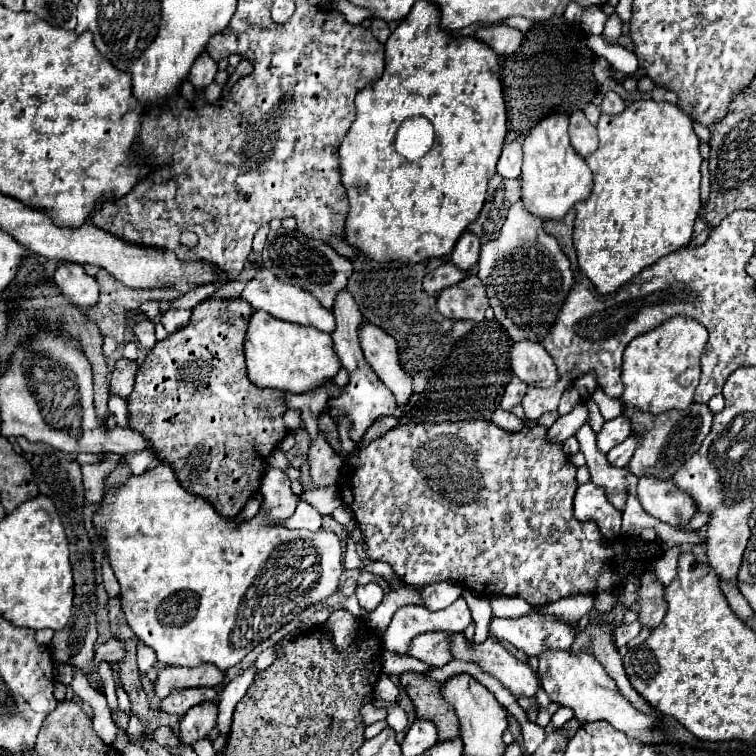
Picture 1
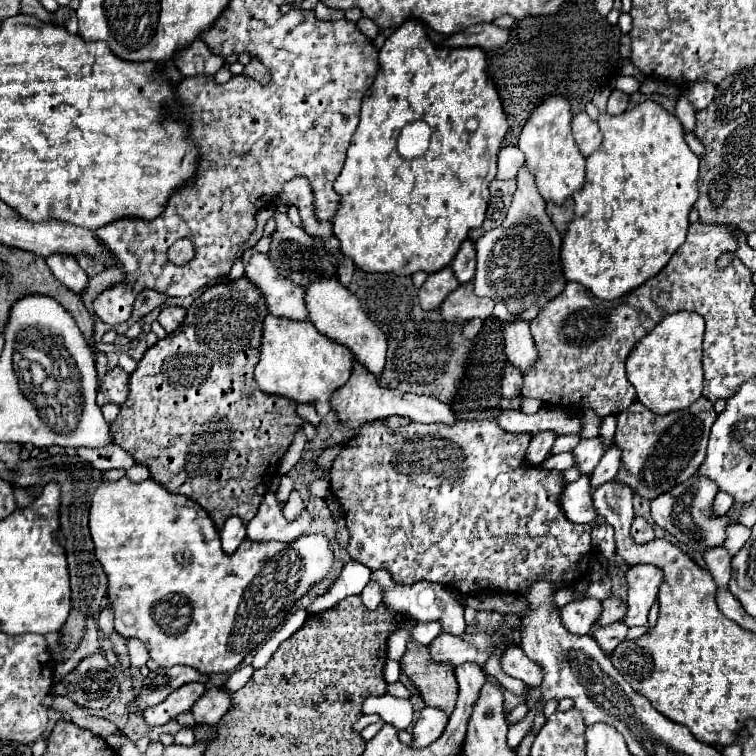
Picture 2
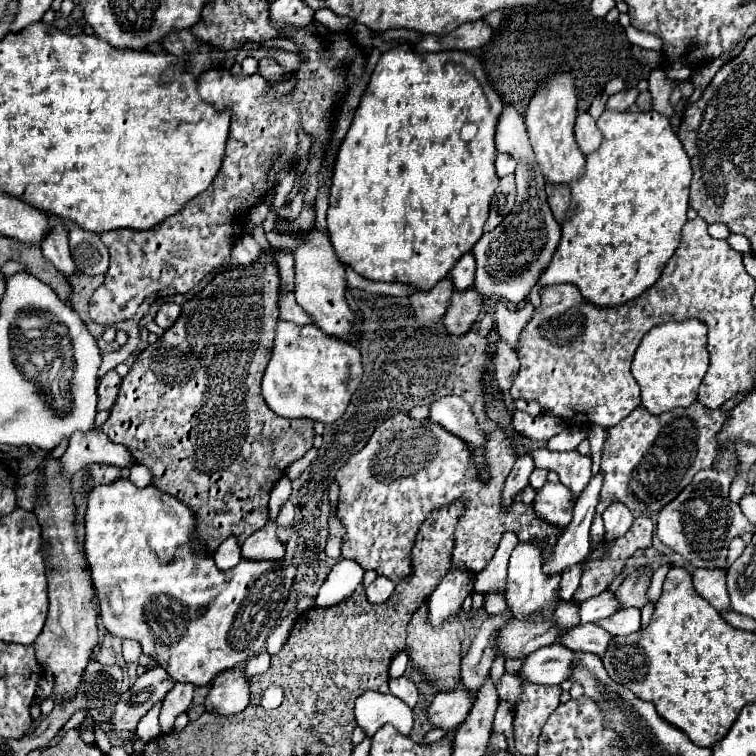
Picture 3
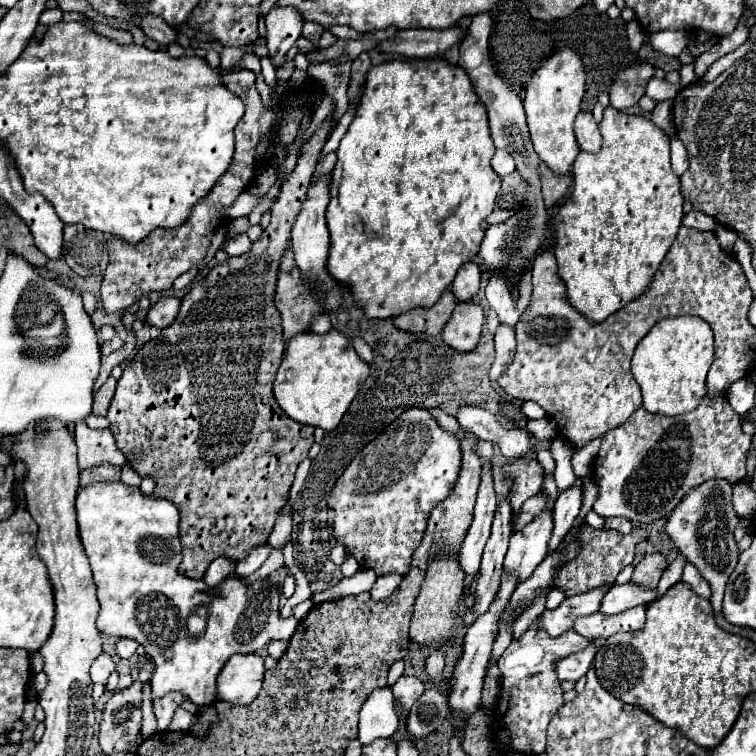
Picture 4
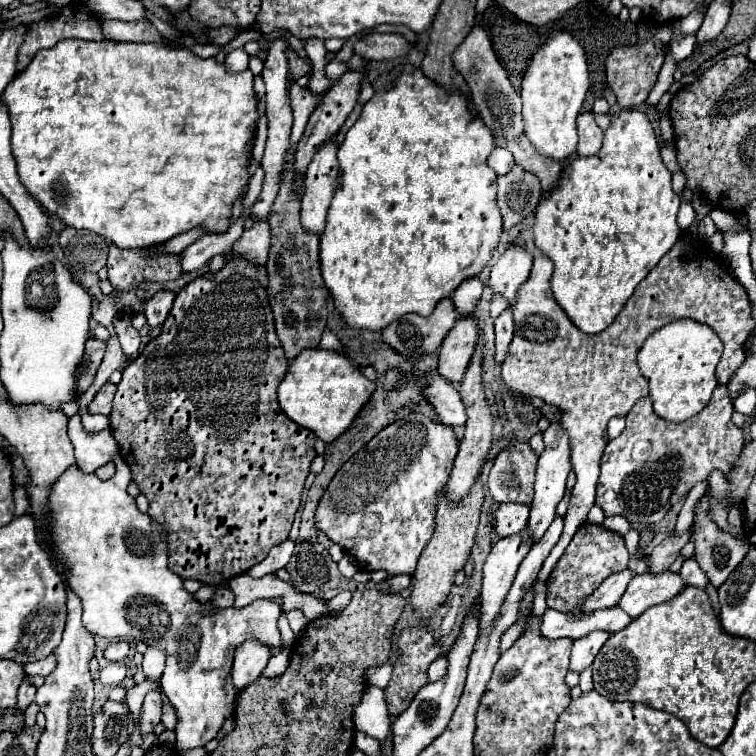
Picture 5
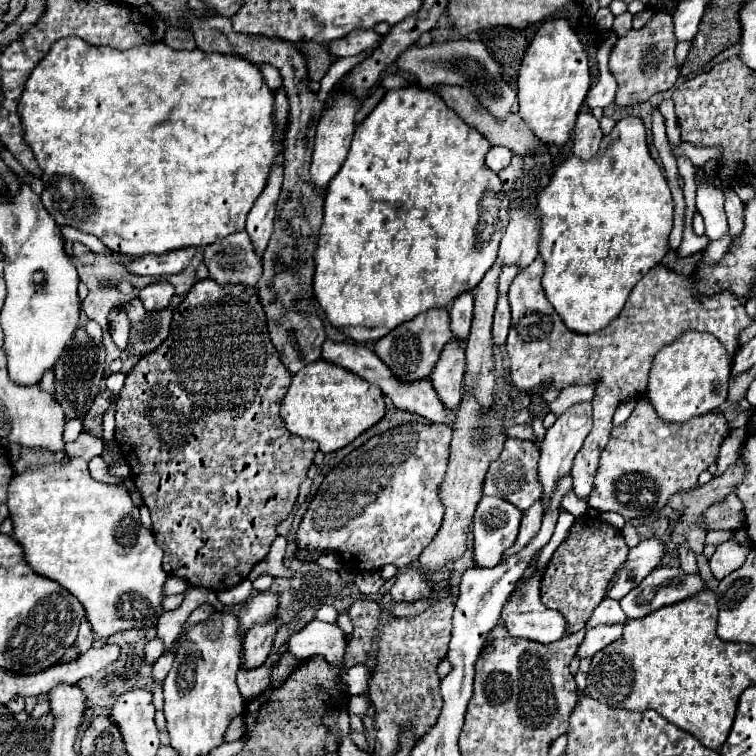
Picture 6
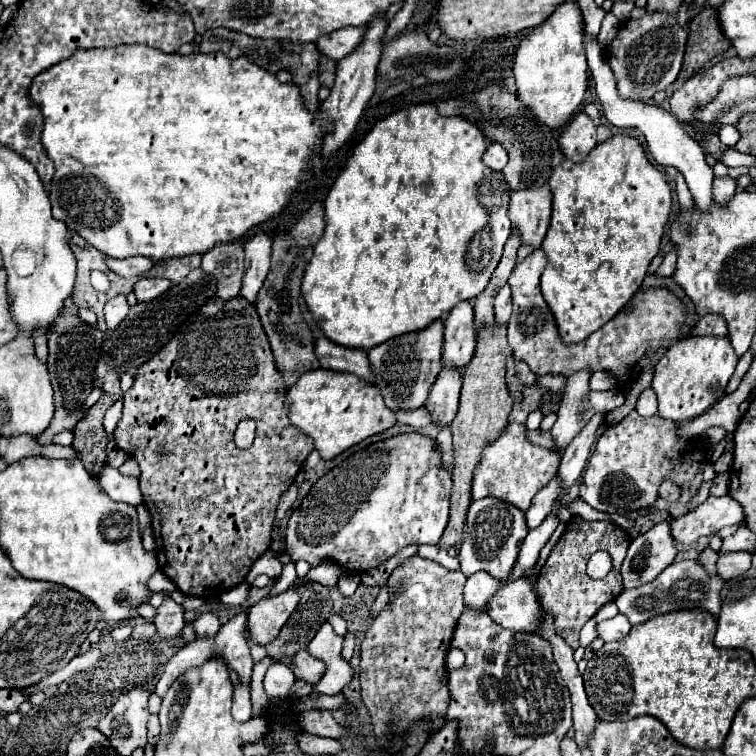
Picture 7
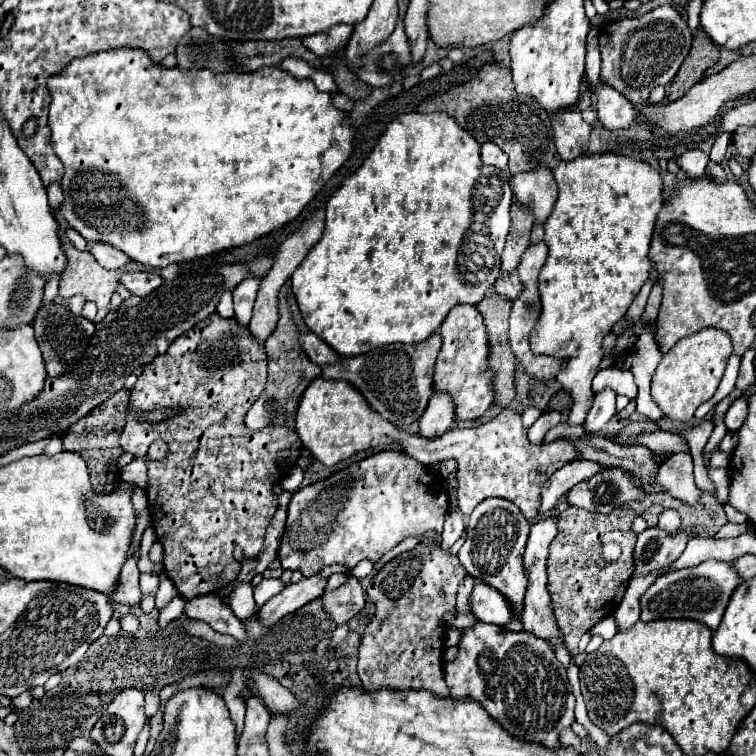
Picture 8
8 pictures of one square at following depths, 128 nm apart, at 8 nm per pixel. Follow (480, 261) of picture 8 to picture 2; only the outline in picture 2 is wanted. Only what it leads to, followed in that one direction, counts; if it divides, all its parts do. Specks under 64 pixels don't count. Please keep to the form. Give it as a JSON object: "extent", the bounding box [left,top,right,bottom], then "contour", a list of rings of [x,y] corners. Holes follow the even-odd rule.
{"extent":[332,20,508,276],"contour":[[[418,20],[404,22],[386,40],[386,44],[380,50],[378,62],[380,62],[380,74],[376,76],[372,88],[368,90],[368,94],[362,100],[360,124],[358,124],[358,128],[354,132],[352,142],[350,142],[344,168],[342,168],[340,176],[334,182],[334,190],[340,194],[340,206],[338,206],[338,210],[336,210],[334,218],[332,218],[332,232],[334,232],[334,236],[340,242],[340,252],[344,256],[348,256],[356,264],[356,268],[360,268],[364,272],[380,272],[380,274],[386,272],[386,274],[412,276],[412,274],[416,274],[416,272],[422,270],[426,274],[432,274],[432,272],[438,272],[438,270],[446,268],[454,260],[456,252],[460,250],[460,244],[470,238],[468,234],[470,234],[472,228],[482,228],[486,206],[488,206],[488,196],[490,196],[488,194],[488,186],[496,178],[496,156],[498,156],[500,144],[502,144],[502,140],[504,140],[504,136],[508,132],[508,120],[504,116],[502,102],[498,98],[494,82],[486,74],[486,54],[480,48],[436,48],[428,40],[428,36],[424,32],[424,26]],[[414,120],[424,120],[430,126],[430,130],[432,130],[432,138],[430,138],[428,152],[424,156],[418,156],[418,158],[406,162],[404,158],[400,158],[396,154],[396,138],[398,138],[400,130],[406,124],[414,122]]]}

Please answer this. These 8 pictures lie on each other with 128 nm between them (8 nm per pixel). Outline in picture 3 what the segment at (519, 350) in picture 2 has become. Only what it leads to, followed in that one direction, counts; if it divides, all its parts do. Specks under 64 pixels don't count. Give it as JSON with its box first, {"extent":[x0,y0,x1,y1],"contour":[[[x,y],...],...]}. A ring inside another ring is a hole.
{"extent":[494,302,534,346],"contour":[[[498,302],[494,306],[494,320],[500,338],[504,338],[510,346],[516,346],[520,332],[524,330],[528,318],[532,316],[532,310],[534,310],[532,302],[526,302],[522,310],[510,310],[506,304]]]}

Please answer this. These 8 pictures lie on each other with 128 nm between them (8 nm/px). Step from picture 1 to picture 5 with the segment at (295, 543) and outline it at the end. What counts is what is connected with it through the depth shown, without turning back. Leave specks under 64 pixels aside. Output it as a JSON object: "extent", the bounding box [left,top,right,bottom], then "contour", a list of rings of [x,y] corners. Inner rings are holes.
{"extent":[34,451,282,748],"contour":[[[116,451],[113,455],[112,461],[115,463],[116,471],[114,476],[106,482],[102,482],[100,478],[96,478],[96,474],[84,474],[78,466],[70,466],[62,478],[58,478],[54,484],[52,484],[52,490],[50,490],[50,496],[48,496],[48,504],[46,504],[46,510],[44,510],[44,518],[38,520],[34,516],[34,522],[36,522],[36,532],[40,530],[46,530],[46,536],[48,542],[54,542],[52,544],[52,556],[54,556],[54,562],[60,570],[60,574],[66,574],[66,580],[68,580],[68,586],[72,588],[74,594],[78,594],[78,598],[82,600],[82,608],[84,608],[84,616],[82,616],[82,624],[94,634],[94,636],[104,636],[104,638],[136,638],[136,640],[142,640],[146,642],[148,646],[156,644],[156,646],[162,646],[166,650],[166,668],[164,668],[164,674],[162,674],[162,680],[160,680],[160,688],[164,692],[164,696],[170,700],[172,708],[176,710],[176,716],[178,716],[178,722],[176,722],[176,740],[178,740],[178,748],[204,748],[206,742],[210,742],[212,738],[216,738],[218,730],[222,728],[222,724],[234,716],[234,710],[236,710],[236,686],[232,686],[232,680],[230,680],[230,670],[232,670],[232,662],[234,662],[234,650],[236,646],[240,646],[244,640],[248,638],[256,638],[268,646],[276,646],[280,648],[282,646],[282,638],[280,638],[280,632],[276,628],[276,622],[274,622],[274,604],[270,604],[270,600],[256,600],[252,602],[250,606],[246,608],[226,608],[226,610],[218,610],[218,612],[212,612],[212,610],[204,610],[202,604],[196,604],[194,596],[190,592],[186,592],[182,588],[182,580],[170,572],[168,568],[168,538],[166,538],[166,532],[164,528],[154,522],[148,514],[140,512],[138,506],[136,506],[136,500],[132,496],[128,496],[126,488],[128,488],[128,464],[122,460],[122,455],[119,451]]]}

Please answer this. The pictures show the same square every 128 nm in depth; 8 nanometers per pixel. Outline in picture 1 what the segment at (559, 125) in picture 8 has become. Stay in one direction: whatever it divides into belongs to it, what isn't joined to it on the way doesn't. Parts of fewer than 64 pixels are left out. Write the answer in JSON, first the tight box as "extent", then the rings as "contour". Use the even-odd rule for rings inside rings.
{"extent":[570,110,598,156],"contour":[[[576,110],[570,116],[570,142],[580,156],[590,156],[598,148],[598,132],[596,126],[588,122],[582,110]]]}

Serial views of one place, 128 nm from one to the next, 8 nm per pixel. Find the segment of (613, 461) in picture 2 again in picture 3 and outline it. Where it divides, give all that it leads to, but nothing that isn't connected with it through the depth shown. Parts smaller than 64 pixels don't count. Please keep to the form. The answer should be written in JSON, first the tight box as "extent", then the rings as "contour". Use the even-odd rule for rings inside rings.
{"extent":[544,472,602,574],"contour":[[[598,472],[580,494],[574,506],[572,522],[564,528],[564,534],[560,534],[560,542],[556,542],[556,550],[552,550],[552,558],[544,562],[544,574],[562,574],[566,568],[580,564],[588,556],[590,526],[596,514],[602,478],[602,472]]]}

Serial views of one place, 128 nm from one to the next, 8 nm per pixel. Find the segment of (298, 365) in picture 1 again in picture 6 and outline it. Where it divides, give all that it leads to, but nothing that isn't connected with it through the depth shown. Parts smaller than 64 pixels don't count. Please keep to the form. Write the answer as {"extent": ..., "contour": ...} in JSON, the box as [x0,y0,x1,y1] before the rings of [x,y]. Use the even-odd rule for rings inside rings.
{"extent":[280,360,386,454],"contour":[[[316,360],[292,376],[292,384],[282,398],[280,416],[286,428],[320,444],[322,454],[336,452],[358,438],[364,430],[372,428],[386,414],[386,404],[380,388],[372,388],[360,376],[334,366],[326,360]]]}

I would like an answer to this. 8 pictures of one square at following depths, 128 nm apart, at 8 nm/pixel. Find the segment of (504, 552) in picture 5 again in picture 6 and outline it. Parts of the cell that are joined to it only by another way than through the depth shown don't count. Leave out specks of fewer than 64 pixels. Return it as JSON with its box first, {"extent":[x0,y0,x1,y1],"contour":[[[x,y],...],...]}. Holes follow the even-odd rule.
{"extent":[504,500,542,558],"contour":[[[538,500],[538,502],[532,504],[526,512],[524,512],[524,516],[522,516],[522,526],[520,526],[518,540],[516,540],[516,544],[504,554],[504,558],[508,558],[508,556],[520,552],[520,550],[530,542],[530,538],[540,530],[540,522],[542,522],[542,502]]]}

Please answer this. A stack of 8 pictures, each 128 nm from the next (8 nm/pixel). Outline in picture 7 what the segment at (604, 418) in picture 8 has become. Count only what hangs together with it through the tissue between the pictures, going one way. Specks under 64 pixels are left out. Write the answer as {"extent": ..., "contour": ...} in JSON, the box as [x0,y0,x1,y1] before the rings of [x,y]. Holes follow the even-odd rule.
{"extent":[558,414,604,492],"contour":[[[594,414],[592,420],[582,428],[582,432],[564,450],[560,470],[558,470],[558,476],[564,482],[564,492],[580,478],[580,474],[582,474],[586,462],[588,462],[590,446],[596,438],[596,430],[600,428],[600,422],[604,422],[604,414]]]}

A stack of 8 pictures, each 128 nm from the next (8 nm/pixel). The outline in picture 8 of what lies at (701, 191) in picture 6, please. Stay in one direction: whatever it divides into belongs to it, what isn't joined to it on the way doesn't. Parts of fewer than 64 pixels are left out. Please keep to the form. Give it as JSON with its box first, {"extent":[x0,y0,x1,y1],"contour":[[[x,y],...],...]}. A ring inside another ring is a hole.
{"extent":[596,84,708,178],"contour":[[[598,84],[596,88],[596,112],[598,120],[604,128],[608,130],[618,130],[618,128],[628,128],[636,120],[640,122],[638,110],[634,108],[632,102],[628,102],[620,92],[606,84]],[[688,150],[684,152],[680,158],[676,158],[676,164],[686,172],[686,176],[690,178],[702,178],[706,172],[706,164],[708,164],[708,154],[702,150]]]}

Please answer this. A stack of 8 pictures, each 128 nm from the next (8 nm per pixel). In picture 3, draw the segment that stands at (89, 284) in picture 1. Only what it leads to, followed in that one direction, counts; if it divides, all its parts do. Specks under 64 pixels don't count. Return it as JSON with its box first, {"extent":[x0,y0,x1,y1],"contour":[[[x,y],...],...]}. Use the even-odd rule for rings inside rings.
{"extent":[40,218,76,276],"contour":[[[56,218],[56,230],[52,230],[52,234],[48,234],[48,238],[44,238],[40,246],[42,246],[44,258],[52,262],[64,276],[70,276],[76,272],[76,266],[68,248],[68,230],[60,218]]]}

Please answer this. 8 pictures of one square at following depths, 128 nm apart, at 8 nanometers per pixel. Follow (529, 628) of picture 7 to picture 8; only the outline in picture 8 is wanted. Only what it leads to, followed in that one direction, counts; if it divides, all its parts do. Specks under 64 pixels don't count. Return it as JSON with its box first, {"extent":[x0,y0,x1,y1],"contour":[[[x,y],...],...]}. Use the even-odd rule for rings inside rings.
{"extent":[470,582,514,624],"contour":[[[476,582],[474,590],[470,594],[470,612],[488,624],[508,624],[514,620],[514,614],[502,594],[498,590],[492,590],[484,582]]]}

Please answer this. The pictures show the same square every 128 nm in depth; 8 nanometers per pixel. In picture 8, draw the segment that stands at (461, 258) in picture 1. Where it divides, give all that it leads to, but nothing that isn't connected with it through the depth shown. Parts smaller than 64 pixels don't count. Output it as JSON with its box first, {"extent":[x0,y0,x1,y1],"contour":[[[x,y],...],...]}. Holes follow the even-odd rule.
{"extent":[432,304,494,420],"contour":[[[460,304],[450,310],[446,320],[440,326],[442,350],[436,358],[432,372],[434,392],[448,392],[454,402],[456,420],[476,420],[494,402],[494,374],[488,370],[488,332],[484,318],[470,304]]]}

